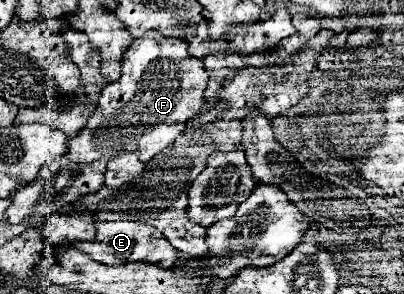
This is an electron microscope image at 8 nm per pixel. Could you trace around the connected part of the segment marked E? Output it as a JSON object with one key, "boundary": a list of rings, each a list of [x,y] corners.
{"boundary":[[[97,221],[97,237],[95,241],[77,241],[71,249],[79,249],[81,253],[87,253],[93,257],[93,261],[103,263],[103,265],[125,265],[143,259],[145,263],[157,263],[165,269],[179,265],[177,249],[169,245],[169,241],[153,229],[153,225],[147,223],[135,223],[135,221]]]}

